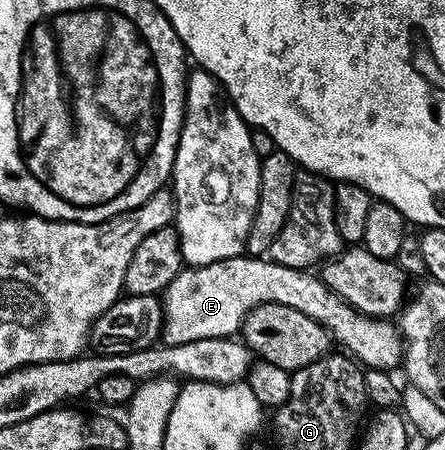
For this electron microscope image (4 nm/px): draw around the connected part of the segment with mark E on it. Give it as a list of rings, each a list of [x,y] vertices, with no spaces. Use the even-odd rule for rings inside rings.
[[[265,256],[228,258],[206,266],[182,268],[175,276],[175,280],[171,280],[169,287],[163,291],[165,319],[161,325],[160,341],[166,346],[174,346],[175,344],[191,344],[191,340],[227,338],[236,335],[241,329],[247,312],[251,312],[251,308],[259,304],[287,304],[287,308],[295,308],[298,312],[303,312],[303,316],[311,316],[311,320],[315,320],[329,331],[334,343],[342,342],[346,346],[344,349],[362,367],[389,372],[393,370],[392,366],[402,365],[405,357],[405,343],[400,329],[392,321],[359,314],[355,308],[351,308],[351,304],[335,296],[335,292],[331,292],[316,273],[287,268],[278,262],[269,261]]]

